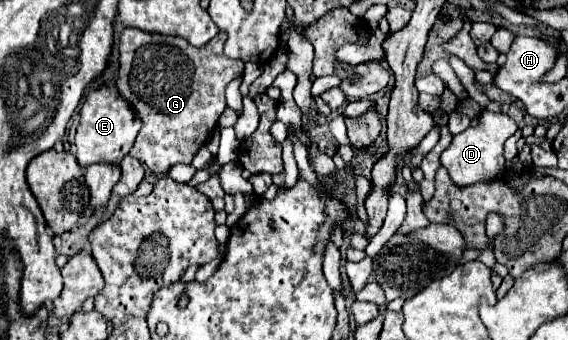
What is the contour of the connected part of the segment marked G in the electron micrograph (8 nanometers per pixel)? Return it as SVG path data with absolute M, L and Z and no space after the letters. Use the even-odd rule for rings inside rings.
M125 29L121 33L117 91L129 105L133 105L133 111L143 121L143 127L129 155L139 159L153 173L165 175L167 169L175 163L191 163L197 151L207 143L215 125L219 123L219 117L227 107L225 87L233 79L243 77L243 61L233 61L225 57L223 53L225 41L227 41L225 33L219 31L217 37L209 41L209 45L203 45L203 49L197 49L181 37L161 37L153 33L141 33L139 29Z

